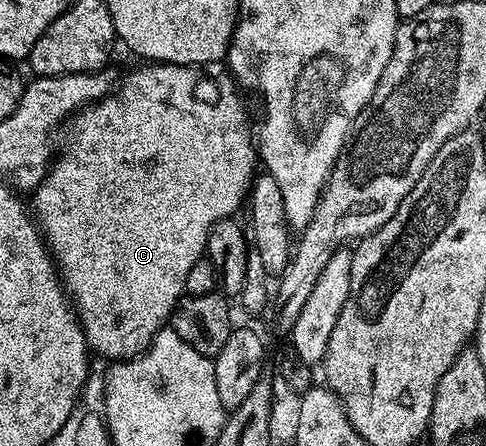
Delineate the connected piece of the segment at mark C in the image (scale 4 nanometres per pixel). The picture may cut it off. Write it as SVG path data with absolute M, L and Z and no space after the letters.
M141 64L138 70L133 70L129 75L120 79L119 85L112 92L105 95L105 97L99 99L98 102L94 102L85 107L84 110L77 111L72 115L71 121L68 123L69 135L65 138L65 147L59 150L56 155L55 161L50 165L48 174L45 175L45 179L41 181L41 185L31 194L31 210L35 215L35 221L38 226L41 227L42 235L48 245L49 252L53 256L54 263L57 267L57 273L61 276L61 284L65 287L66 294L69 295L75 309L78 318L81 320L81 328L85 332L85 341L88 342L90 351L94 355L102 354L103 357L109 358L108 360L128 360L130 358L137 357L138 354L144 352L148 348L150 342L153 341L157 331L162 329L170 321L173 314L174 306L185 294L185 281L187 280L187 272L191 272L191 268L195 263L202 258L205 254L205 245L209 239L209 229L213 227L216 222L223 220L224 218L232 218L238 212L241 202L246 201L247 195L253 185L255 177L255 169L259 162L259 155L255 149L255 138L249 130L245 127L245 114L237 107L237 102L233 98L227 98L227 96L221 96L217 103L200 103L199 100L193 98L191 93L191 79L189 80L189 74L191 74L190 67L187 66L171 66L168 64Z

